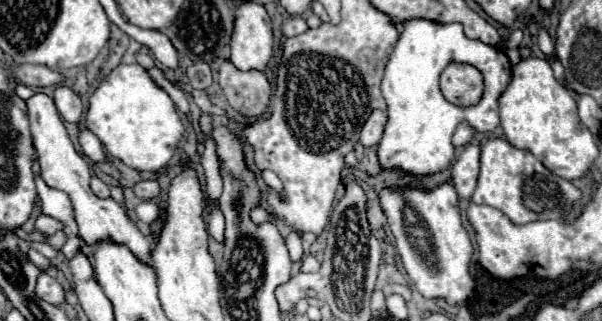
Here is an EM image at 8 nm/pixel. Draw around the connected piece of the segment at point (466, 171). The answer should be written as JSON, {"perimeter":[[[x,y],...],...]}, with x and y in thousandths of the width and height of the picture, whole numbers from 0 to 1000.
{"perimeter":[[[774,452],[751,514],[751,576],[764,620],[781,620],[797,533],[797,452]]]}

